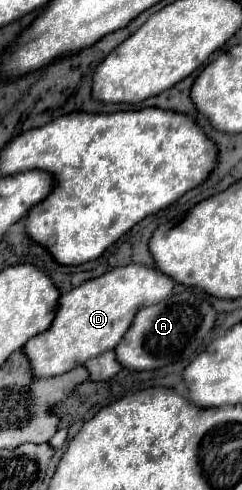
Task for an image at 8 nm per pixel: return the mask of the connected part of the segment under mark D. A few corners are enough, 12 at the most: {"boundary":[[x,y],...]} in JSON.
{"boundary":[[131,263],[61,295],[23,347],[35,377],[115,349],[175,281]]}

